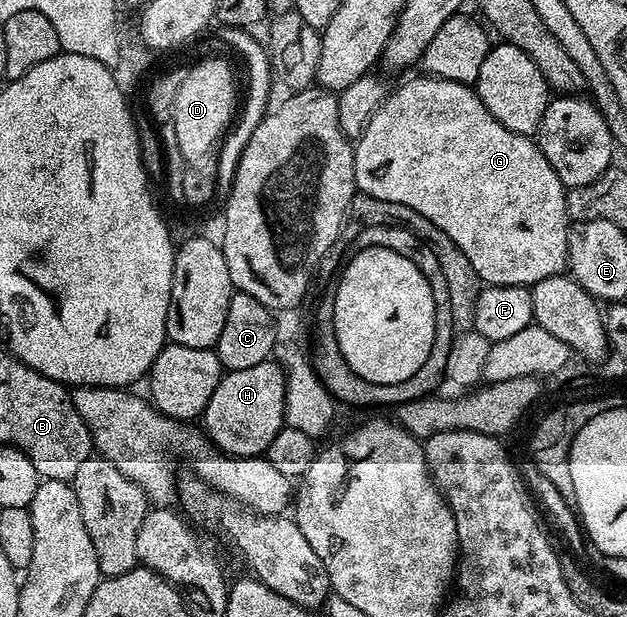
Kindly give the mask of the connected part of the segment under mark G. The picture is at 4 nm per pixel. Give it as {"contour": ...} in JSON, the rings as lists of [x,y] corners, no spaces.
{"contour":[[[420,75],[414,80],[407,81],[406,84],[399,85],[394,92],[392,89],[386,95],[384,104],[379,106],[379,110],[375,110],[371,122],[367,122],[367,130],[363,130],[361,137],[356,140],[353,157],[357,190],[371,194],[371,198],[383,198],[383,202],[403,202],[403,206],[411,206],[411,210],[419,210],[419,214],[423,214],[427,222],[435,222],[435,226],[439,226],[439,230],[443,230],[443,234],[447,234],[447,238],[451,238],[451,242],[455,242],[455,246],[459,246],[459,250],[467,254],[471,266],[475,266],[475,274],[479,274],[479,278],[486,285],[532,286],[543,282],[543,278],[562,275],[569,262],[571,221],[565,205],[567,189],[555,174],[551,162],[547,162],[540,147],[530,137],[520,136],[507,130],[507,126],[503,126],[503,122],[499,122],[491,114],[491,110],[487,110],[487,106],[483,106],[483,102],[470,85],[451,82],[438,76]]]}

